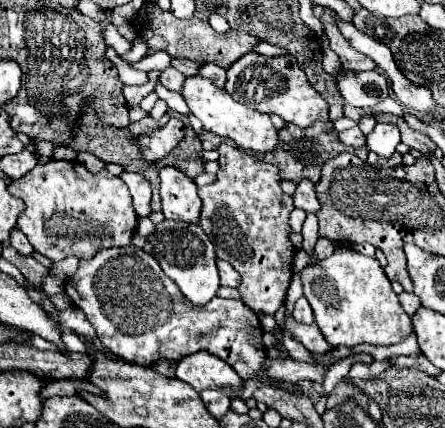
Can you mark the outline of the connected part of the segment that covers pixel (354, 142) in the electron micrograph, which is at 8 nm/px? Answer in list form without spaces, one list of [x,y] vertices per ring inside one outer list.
[[[354,127],[354,129],[342,131],[340,141],[346,143],[346,145],[352,145],[352,147],[364,147],[366,145],[366,135],[360,131],[360,127]]]

